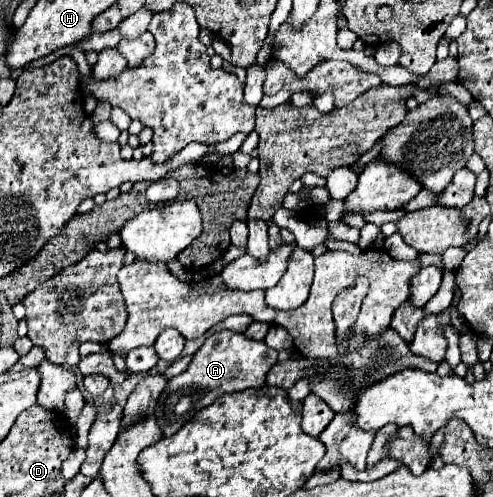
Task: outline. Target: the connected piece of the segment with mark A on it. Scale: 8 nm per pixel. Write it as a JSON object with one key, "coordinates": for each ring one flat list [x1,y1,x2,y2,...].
{"coordinates":[[222,331,206,337,204,345,192,355,188,369,172,377,166,389,158,397,154,411,156,423,164,437,172,437,184,423,188,423,198,411,206,409,224,393,262,389,266,385,266,373,278,361,278,351,266,347,264,341,248,339,244,333]]}

